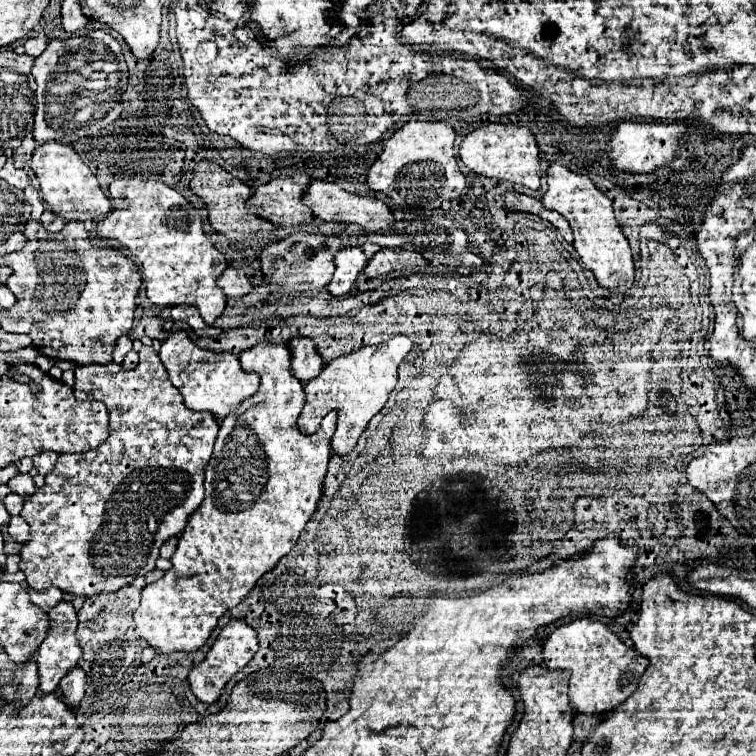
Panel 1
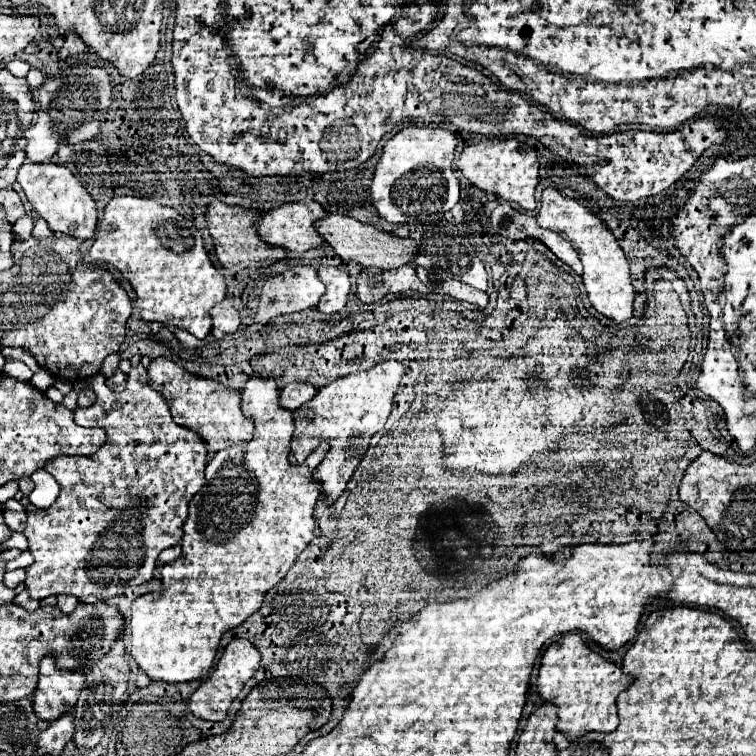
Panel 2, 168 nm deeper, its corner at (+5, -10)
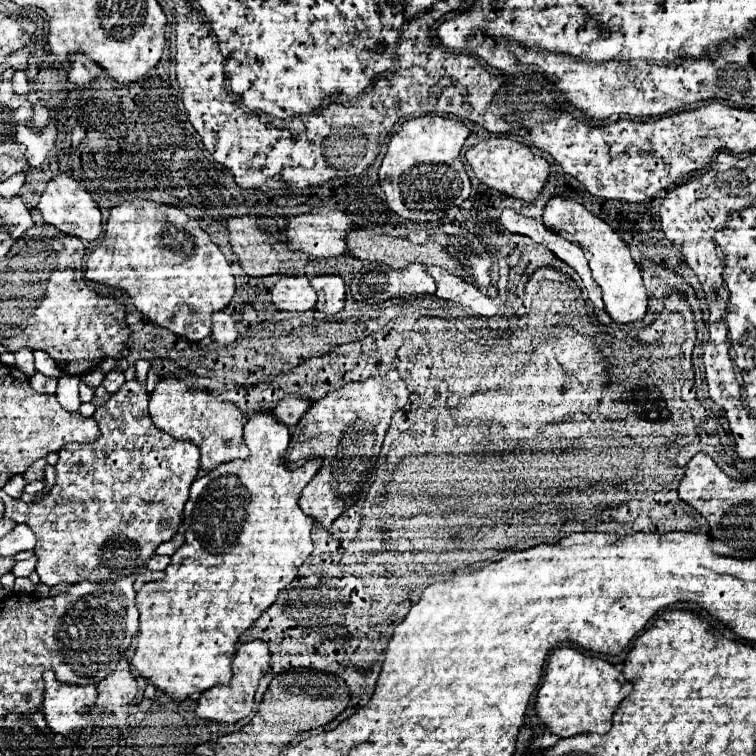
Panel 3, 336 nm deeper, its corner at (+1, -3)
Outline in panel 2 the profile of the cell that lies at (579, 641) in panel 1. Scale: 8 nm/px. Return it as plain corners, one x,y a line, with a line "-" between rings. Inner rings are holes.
566,633
554,641
540,659
538,693
558,705
558,731
568,739
578,739
590,731
614,731
618,727
616,697
632,685
632,677
618,665
596,653
580,633

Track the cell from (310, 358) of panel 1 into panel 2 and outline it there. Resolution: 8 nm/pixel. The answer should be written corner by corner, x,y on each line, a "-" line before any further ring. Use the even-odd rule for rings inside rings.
294,381
294,383
288,383
284,389
282,389
282,407
290,409
290,411
296,411
300,405
304,405
306,401
310,401
314,395
316,395
318,389
314,389
310,383
302,383
302,381

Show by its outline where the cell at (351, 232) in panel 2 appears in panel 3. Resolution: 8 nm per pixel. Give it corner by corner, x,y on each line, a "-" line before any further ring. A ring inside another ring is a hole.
350,230
348,232
348,252
354,256
354,258
360,258
360,260
370,260
370,262
384,262
388,264
390,268
394,270
402,270
410,264
424,264
424,266
440,266
440,268
446,268
450,270
454,276
462,278
464,282
472,282
472,274
468,272
468,268
452,258
448,254
448,250
440,244
412,244
410,240
406,238
392,238
392,236
380,236
376,234
374,230

